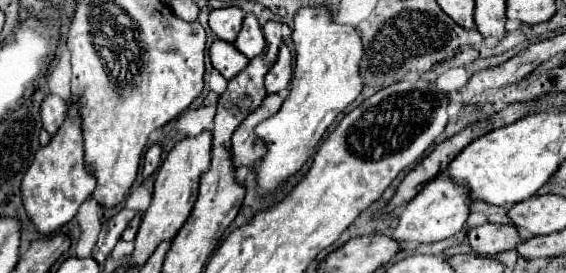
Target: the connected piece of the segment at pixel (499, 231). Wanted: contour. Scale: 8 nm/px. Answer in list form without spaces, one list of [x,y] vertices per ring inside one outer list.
[[[484,223],[480,227],[470,229],[466,237],[470,241],[470,247],[482,257],[490,257],[508,249],[514,249],[520,243],[520,235],[514,225]]]

